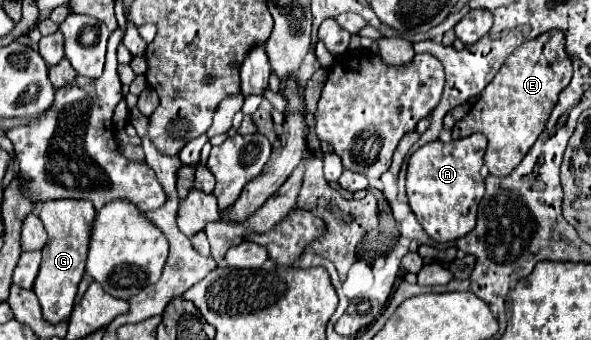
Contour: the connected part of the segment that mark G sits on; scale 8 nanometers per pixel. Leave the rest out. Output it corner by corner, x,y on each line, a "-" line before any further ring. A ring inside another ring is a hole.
59,199
59,201
43,203
39,209
39,219
43,221
47,229
49,241
43,247
43,261
41,261
41,269
35,279
33,291
39,297
45,319
49,319
49,323
59,323
59,321
69,319
73,311
77,287
85,273
91,225
95,221
95,209
93,209
93,203
89,201

